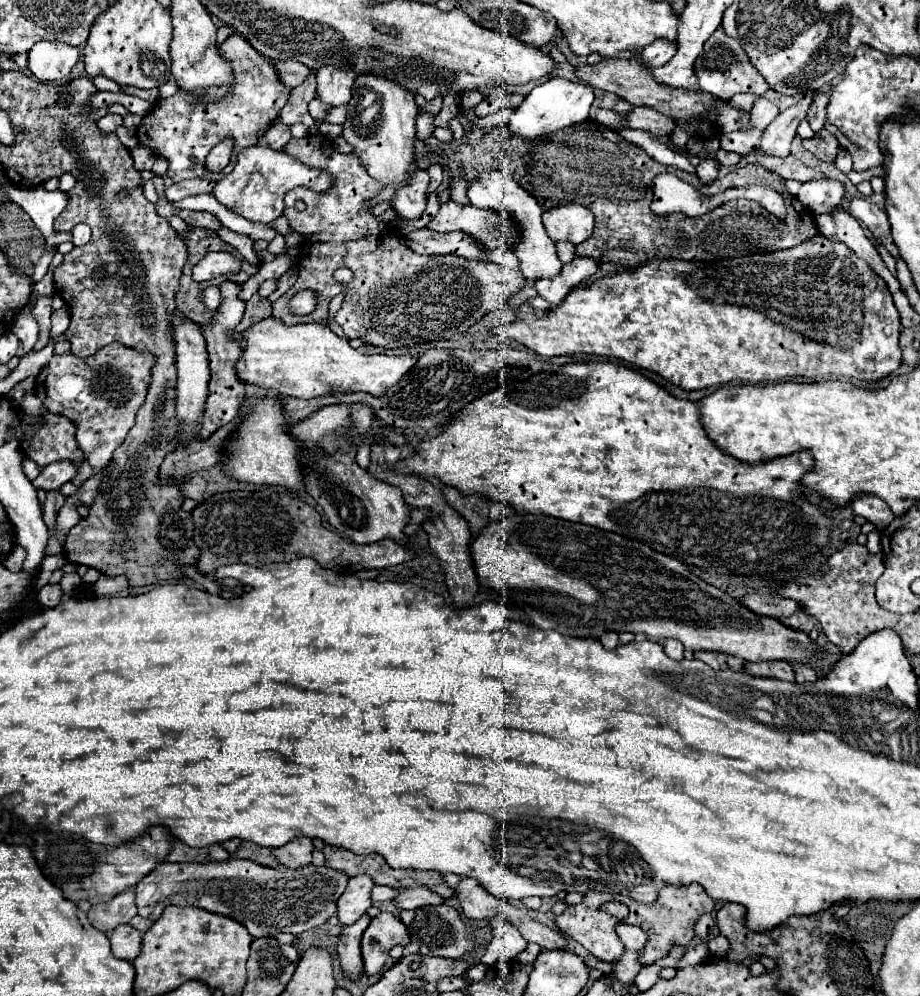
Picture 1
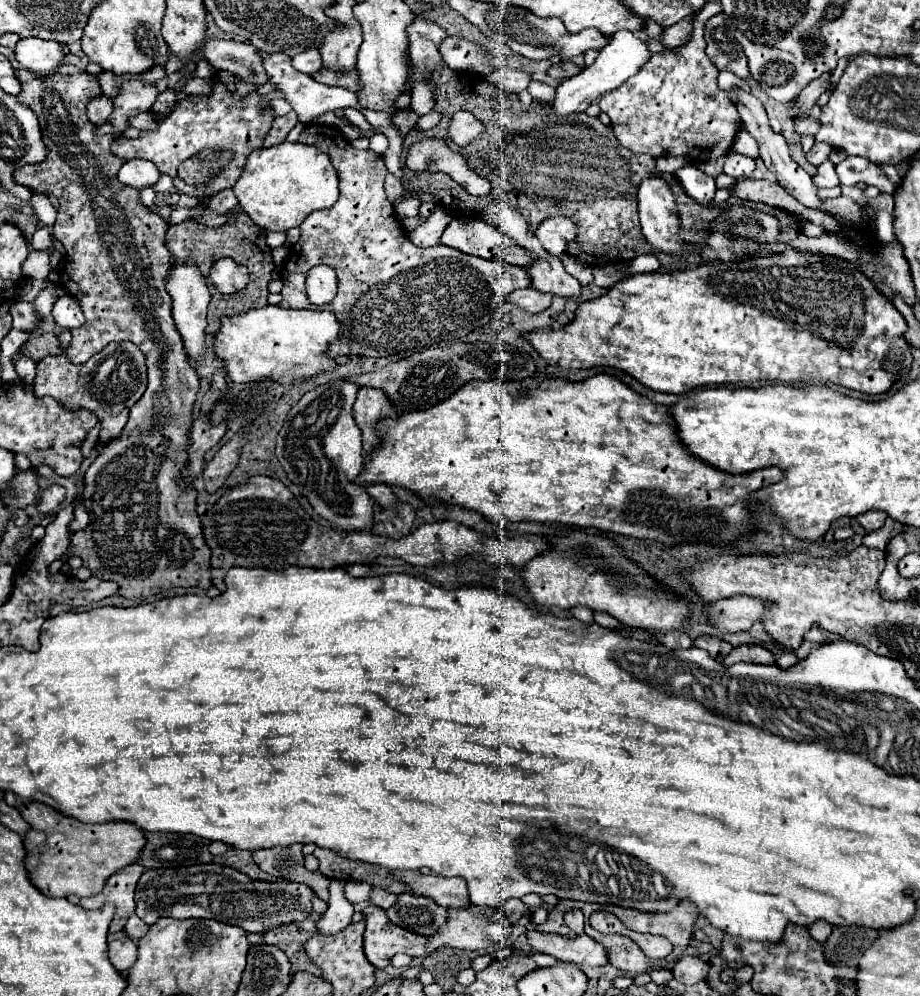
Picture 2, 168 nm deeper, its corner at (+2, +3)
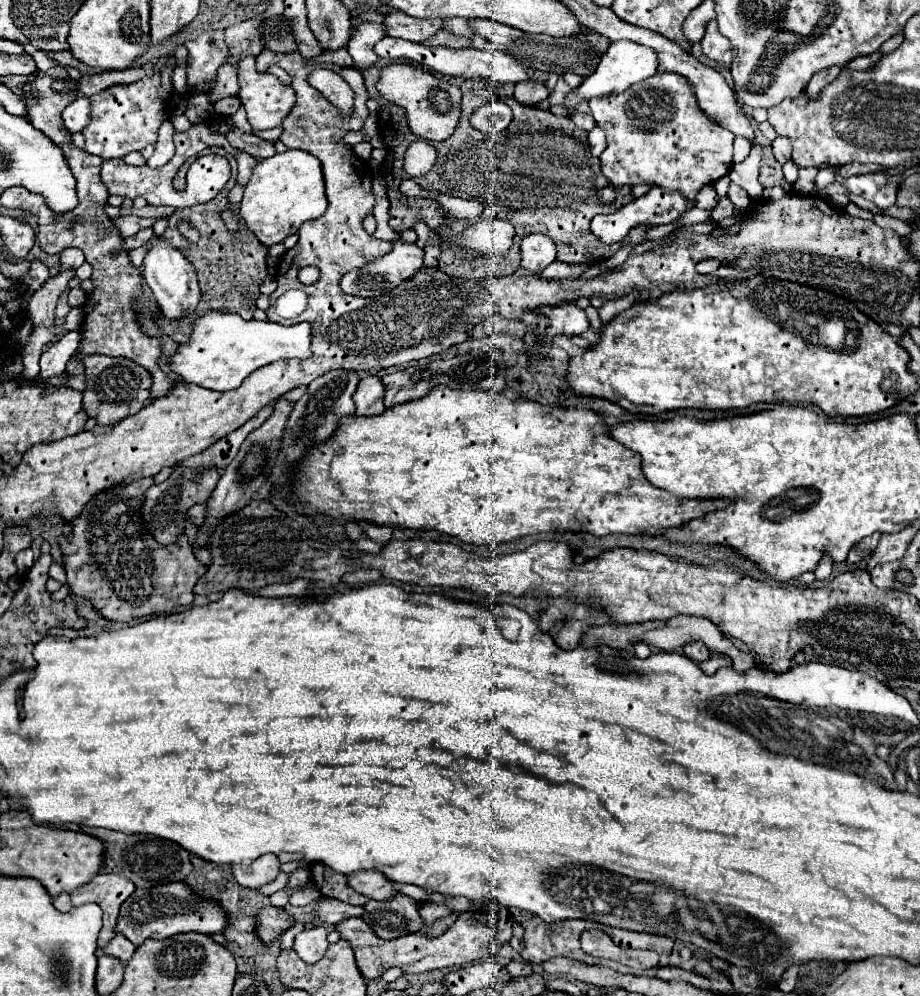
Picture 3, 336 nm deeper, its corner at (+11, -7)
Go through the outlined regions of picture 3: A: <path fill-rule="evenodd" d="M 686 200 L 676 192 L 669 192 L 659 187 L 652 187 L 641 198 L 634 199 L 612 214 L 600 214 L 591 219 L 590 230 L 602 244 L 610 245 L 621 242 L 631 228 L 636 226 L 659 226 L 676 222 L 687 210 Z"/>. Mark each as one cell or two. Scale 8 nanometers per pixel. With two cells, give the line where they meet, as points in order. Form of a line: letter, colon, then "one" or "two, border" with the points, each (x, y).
A: one

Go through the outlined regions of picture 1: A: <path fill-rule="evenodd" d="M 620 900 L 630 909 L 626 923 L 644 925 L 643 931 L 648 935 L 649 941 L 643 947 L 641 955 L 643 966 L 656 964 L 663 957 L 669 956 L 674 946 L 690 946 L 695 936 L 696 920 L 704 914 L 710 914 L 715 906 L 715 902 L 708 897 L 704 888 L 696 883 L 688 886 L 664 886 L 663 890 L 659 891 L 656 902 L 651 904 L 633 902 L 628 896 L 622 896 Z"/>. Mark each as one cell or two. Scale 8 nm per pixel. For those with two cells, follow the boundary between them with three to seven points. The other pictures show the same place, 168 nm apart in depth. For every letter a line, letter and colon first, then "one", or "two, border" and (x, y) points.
A: one

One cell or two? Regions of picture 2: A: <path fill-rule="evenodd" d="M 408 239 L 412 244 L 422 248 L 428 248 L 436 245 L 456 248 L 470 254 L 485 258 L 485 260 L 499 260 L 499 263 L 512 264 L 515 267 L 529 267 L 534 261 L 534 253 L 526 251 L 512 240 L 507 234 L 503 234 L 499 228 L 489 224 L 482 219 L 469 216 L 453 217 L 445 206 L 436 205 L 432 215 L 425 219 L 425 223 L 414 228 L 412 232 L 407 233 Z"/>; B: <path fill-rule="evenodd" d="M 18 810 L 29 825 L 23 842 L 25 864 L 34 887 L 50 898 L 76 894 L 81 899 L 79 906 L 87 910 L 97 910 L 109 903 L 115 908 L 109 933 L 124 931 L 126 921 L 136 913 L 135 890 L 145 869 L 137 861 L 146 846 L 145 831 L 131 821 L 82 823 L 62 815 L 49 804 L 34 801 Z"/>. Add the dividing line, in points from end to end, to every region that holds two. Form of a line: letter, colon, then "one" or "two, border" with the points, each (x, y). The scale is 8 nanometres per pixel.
A: two, border (453, 217), (439, 235), (438, 244)
B: two, border (136, 863), (130, 863), (118, 869), (105, 882), (96, 895), (84, 896), (81, 899)

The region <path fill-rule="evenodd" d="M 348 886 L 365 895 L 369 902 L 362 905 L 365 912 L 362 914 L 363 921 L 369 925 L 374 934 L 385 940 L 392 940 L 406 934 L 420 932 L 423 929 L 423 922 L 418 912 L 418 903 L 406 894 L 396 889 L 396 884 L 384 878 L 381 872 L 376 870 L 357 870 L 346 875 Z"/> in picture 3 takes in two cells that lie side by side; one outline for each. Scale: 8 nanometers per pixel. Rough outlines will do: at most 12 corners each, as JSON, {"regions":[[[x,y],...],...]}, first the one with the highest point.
{"regions":[[[376,870],[346,875],[348,886],[370,900],[384,901],[396,884]],[[369,900],[362,917],[379,938],[422,931],[415,900]]]}

